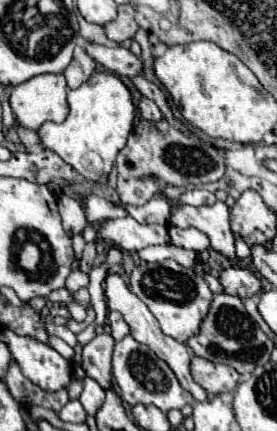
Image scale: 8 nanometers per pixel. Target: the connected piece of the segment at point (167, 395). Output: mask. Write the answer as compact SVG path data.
M126 336L124 340L116 342L114 356L112 356L112 372L116 378L116 384L120 388L120 396L126 404L154 404L162 412L168 410L180 410L186 404L192 404L192 394L184 390L176 378L176 374L170 370L170 366L160 360L148 346L138 344L132 336Z

